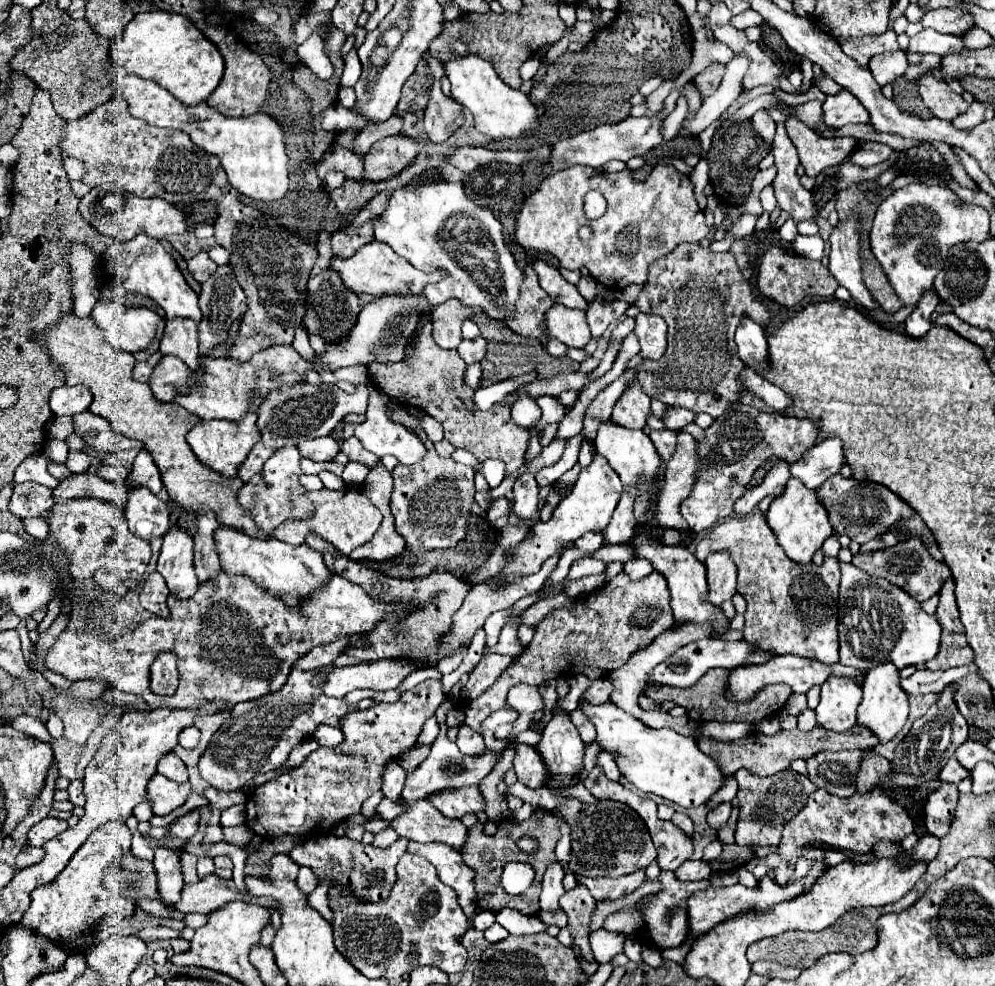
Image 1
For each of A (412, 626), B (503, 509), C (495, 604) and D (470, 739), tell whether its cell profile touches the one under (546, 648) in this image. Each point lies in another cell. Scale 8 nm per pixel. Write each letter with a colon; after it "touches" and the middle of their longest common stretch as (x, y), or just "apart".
A: apart
B: apart
C: apart
D: touches (472, 728)

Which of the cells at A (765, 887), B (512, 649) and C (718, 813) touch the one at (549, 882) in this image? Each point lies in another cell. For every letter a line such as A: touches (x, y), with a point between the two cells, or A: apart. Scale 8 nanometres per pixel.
A: apart
B: apart
C: apart

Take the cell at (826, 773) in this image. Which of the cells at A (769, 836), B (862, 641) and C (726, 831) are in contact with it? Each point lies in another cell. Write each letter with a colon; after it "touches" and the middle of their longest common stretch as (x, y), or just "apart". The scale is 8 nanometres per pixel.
A: touches (811, 780)
B: apart
C: apart

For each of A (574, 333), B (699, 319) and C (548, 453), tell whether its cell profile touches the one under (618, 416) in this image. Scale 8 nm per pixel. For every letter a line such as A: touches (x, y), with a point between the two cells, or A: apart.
A: apart
B: touches (625, 391)
C: apart

